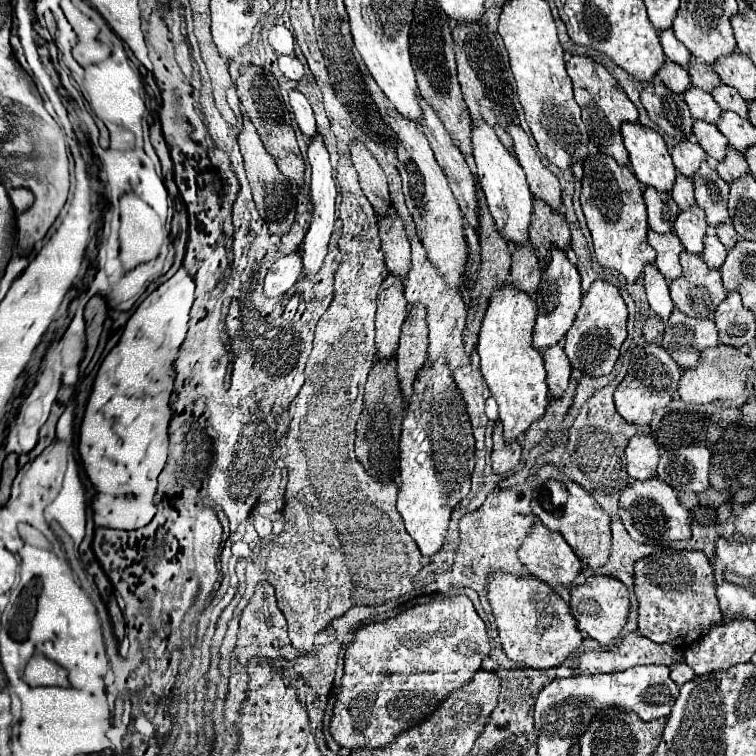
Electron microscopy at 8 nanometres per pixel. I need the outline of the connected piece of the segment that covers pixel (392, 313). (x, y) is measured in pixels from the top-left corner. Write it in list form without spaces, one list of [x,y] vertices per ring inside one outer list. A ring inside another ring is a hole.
[[[387,274],[381,282],[383,286],[377,292],[377,318],[375,318],[375,344],[377,344],[377,358],[389,360],[395,356],[401,336],[401,324],[407,316],[407,304],[403,294],[403,282],[397,280],[393,274]]]

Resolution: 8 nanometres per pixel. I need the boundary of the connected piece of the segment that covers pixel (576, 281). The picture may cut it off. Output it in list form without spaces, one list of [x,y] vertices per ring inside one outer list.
[[[551,246],[551,258],[547,266],[541,272],[541,284],[537,286],[535,292],[535,302],[537,302],[537,320],[533,326],[533,348],[539,352],[545,352],[547,346],[557,344],[567,330],[571,328],[575,320],[575,312],[581,306],[581,278],[577,268],[571,264],[567,254],[555,246]]]

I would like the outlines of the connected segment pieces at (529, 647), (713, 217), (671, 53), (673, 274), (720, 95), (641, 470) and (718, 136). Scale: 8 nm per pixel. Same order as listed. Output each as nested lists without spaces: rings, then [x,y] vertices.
[[[493,572],[487,580],[487,600],[493,608],[499,642],[511,660],[529,668],[553,668],[579,650],[583,636],[577,630],[567,604],[559,600],[549,584],[533,576]]]
[[[705,162],[701,164],[697,176],[693,176],[695,202],[705,210],[707,224],[717,226],[729,218],[727,212],[727,194],[729,184],[721,180],[721,176]]]
[[[667,28],[665,32],[659,32],[659,40],[661,40],[661,46],[663,46],[665,56],[671,62],[681,64],[681,66],[687,66],[689,64],[689,50],[675,38],[675,34],[673,34],[671,28]]]
[[[649,228],[647,240],[649,240],[649,244],[653,246],[653,250],[657,252],[655,264],[657,264],[659,272],[661,272],[667,280],[679,278],[679,276],[681,276],[679,254],[681,254],[685,248],[683,248],[681,240],[677,240],[677,234],[675,234],[675,232],[659,234],[659,232],[653,232],[653,230]]]
[[[721,84],[721,86],[717,86],[717,88],[711,92],[711,96],[715,98],[715,102],[717,102],[723,110],[737,112],[741,118],[747,116],[747,104],[745,104],[745,100],[737,94],[735,88],[729,88],[729,86]]]
[[[637,434],[629,440],[625,448],[625,460],[627,460],[627,474],[633,480],[647,480],[653,478],[657,472],[657,444],[649,434]]]
[[[693,120],[693,134],[699,142],[699,146],[715,160],[725,158],[725,148],[727,148],[727,138],[717,130],[715,124],[703,122],[703,120]]]

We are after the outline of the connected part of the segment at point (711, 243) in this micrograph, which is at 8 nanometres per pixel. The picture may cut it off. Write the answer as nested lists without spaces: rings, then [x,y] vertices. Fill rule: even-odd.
[[[707,228],[707,232],[705,232],[705,252],[701,254],[703,262],[705,262],[709,268],[721,268],[725,256],[727,256],[727,250],[725,250],[725,246],[717,240],[715,230],[713,230],[713,228]]]

